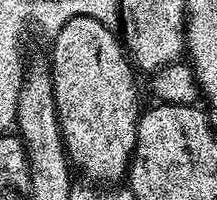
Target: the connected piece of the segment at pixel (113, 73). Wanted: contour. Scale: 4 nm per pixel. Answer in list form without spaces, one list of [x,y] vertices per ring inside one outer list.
[[[76,17],[51,41],[51,76],[65,152],[70,162],[76,168],[78,165],[93,183],[117,183],[128,174],[137,138],[135,69],[118,34],[113,32],[110,26],[99,23],[97,17]]]

